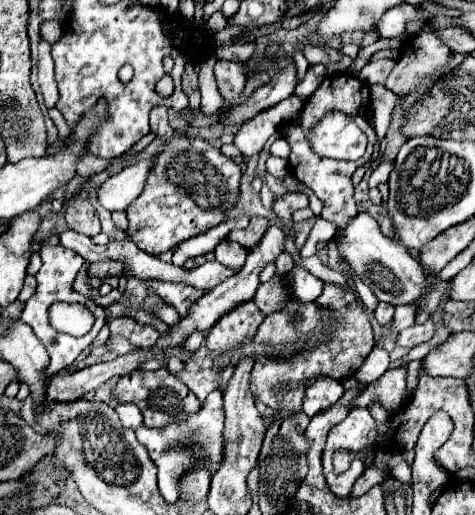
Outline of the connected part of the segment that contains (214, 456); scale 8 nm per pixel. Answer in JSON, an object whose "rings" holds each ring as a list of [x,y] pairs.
{"rings":[[[215,390],[207,396],[207,400],[203,402],[201,410],[187,416],[185,420],[175,420],[171,422],[171,426],[167,428],[147,428],[147,426],[139,426],[135,432],[137,432],[137,440],[147,448],[149,452],[149,458],[155,462],[157,466],[157,454],[159,454],[159,448],[161,444],[171,448],[175,442],[181,442],[185,436],[195,436],[197,438],[197,444],[201,446],[205,458],[203,460],[211,460],[209,462],[203,462],[205,468],[209,468],[209,472],[215,472],[219,468],[219,462],[223,458],[223,422],[225,422],[225,414],[223,414],[223,392],[221,390]]]}

